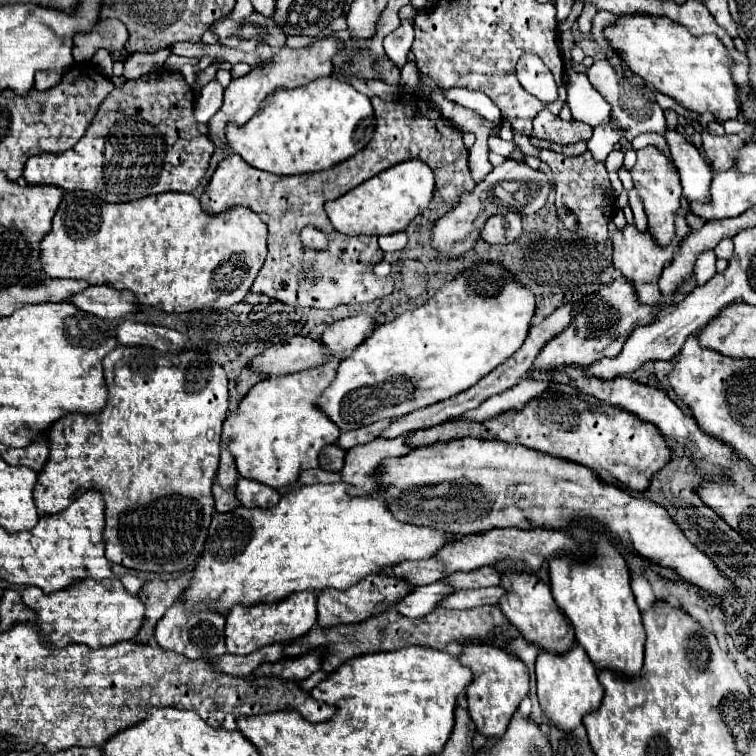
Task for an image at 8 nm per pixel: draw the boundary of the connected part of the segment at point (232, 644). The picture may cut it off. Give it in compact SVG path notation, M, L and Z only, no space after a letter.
M313 592L289 594L287 598L271 602L271 604L233 606L227 612L227 624L225 624L227 652L229 654L249 654L267 644L291 642L291 640L307 634L315 622L317 622L317 610L315 610L315 594Z

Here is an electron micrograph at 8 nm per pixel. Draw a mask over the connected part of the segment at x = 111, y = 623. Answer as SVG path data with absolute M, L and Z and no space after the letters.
M75 580L71 586L45 594L37 586L29 586L21 592L25 606L33 608L39 616L37 624L47 640L53 646L65 646L71 642L87 644L89 648L111 646L117 642L131 640L139 634L143 618L145 618L145 604L139 600L137 594L131 594L121 580Z

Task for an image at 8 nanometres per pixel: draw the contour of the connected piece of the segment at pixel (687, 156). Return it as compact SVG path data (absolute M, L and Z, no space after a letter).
M665 110L665 118L669 124L669 134L667 144L671 150L671 158L673 164L679 170L681 176L681 186L683 186L683 196L687 198L687 202L705 202L709 204L711 194L709 194L709 184L711 184L711 168L707 166L707 162L701 158L699 150L681 140L683 136L675 134L675 126L677 126L677 114L673 110Z

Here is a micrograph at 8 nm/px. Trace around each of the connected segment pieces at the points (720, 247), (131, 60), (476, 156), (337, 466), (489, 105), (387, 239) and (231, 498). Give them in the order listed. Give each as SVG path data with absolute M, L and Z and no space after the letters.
M729 238L721 240L721 242L715 246L715 254L717 254L717 258L731 260L731 258L733 258L733 242L731 242Z
M161 48L159 52L155 54L131 54L127 60L125 60L125 70L123 70L123 76L127 80L131 78L139 78L143 74L149 74L149 72L155 72L157 68L163 66L163 62L171 56L171 48Z
M477 136L475 144L469 148L469 170L473 174L473 180L479 182L483 180L491 170L491 162L489 162L489 146L487 146L487 138L489 136Z
M329 446L329 448L325 448L325 450L321 452L319 462L321 462L321 466L323 466L325 470L341 472L345 454L347 454L347 450L343 450L343 448L339 448L339 446Z
M449 88L445 90L447 100L453 100L465 108L475 110L479 116L483 116L489 122L499 124L501 122L501 112L497 104L481 90L465 90L465 88Z
M395 232L391 236L381 236L379 238L379 246L383 248L383 252L393 252L393 250L401 250L407 244L407 236L405 232Z
M219 482L213 484L213 496L215 496L215 510L217 512L231 512L239 506L239 500L235 496L235 488L223 488Z

